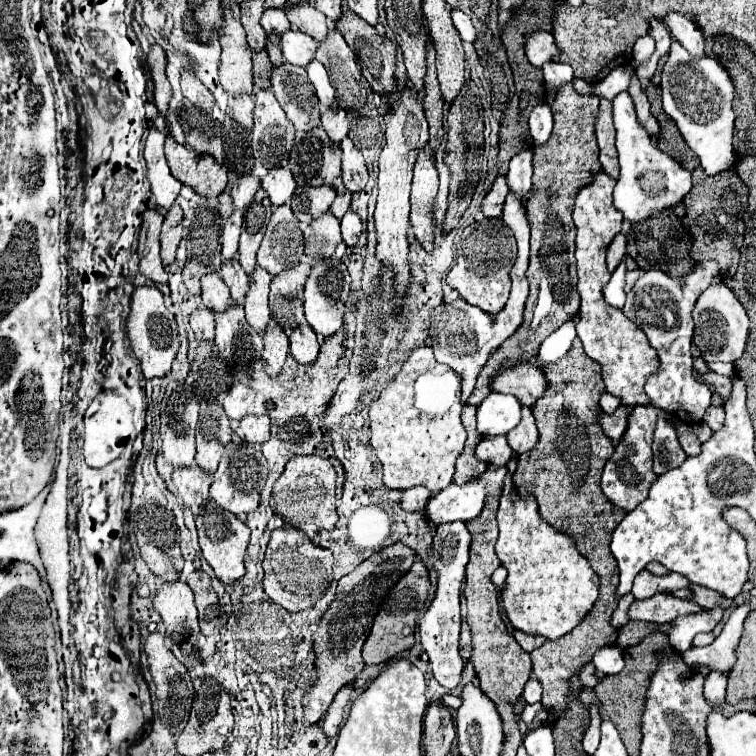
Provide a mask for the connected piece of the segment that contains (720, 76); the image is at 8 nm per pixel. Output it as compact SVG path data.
M673 41L661 75L661 91L665 113L675 121L687 145L697 153L703 171L707 175L717 175L731 169L735 163L735 151L731 145L735 121L731 103L735 97L735 85L721 61L715 55L691 57L679 41Z

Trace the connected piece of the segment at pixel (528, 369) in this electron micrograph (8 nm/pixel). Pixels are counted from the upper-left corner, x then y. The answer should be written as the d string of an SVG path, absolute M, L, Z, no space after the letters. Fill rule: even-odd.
M519 363L513 367L503 367L493 379L491 387L497 393L511 393L515 395L521 405L533 405L539 397L543 397L547 381L539 367L531 363Z

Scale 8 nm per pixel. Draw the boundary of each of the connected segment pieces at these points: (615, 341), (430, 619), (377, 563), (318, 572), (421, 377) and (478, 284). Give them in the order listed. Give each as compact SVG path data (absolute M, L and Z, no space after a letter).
M604 171L595 175L591 185L585 185L579 189L575 197L573 207L573 223L577 229L577 273L579 283L577 291L581 295L581 309L577 319L577 337L583 343L585 355L591 357L601 365L601 377L607 387L607 391L615 397L621 397L623 405L637 407L637 405L649 405L649 397L645 395L643 387L647 377L657 369L657 355L651 349L645 333L629 321L621 309L613 309L603 299L603 287L605 281L609 281L611 273L605 265L605 251L613 237L621 231L621 211L613 205L613 187L615 179L611 179Z
M463 521L445 523L445 525L437 527L433 545L431 545L431 553L439 561L433 565L437 571L437 591L435 591L435 599L431 601L427 613L423 615L423 619L419 619L421 647L429 655L433 677L439 681L439 685L443 685L449 691L457 689L457 685L461 683L461 673L463 673L463 659L459 655L459 633L461 633L459 589L461 589L461 583L465 581L469 541L471 541L471 535Z
M395 543L371 555L361 565L357 565L349 575L339 579L335 599L331 601L329 609L323 613L317 631L313 633L313 653L315 653L313 665L317 669L317 679L313 681L313 685L303 697L303 709L305 709L303 723L305 725L315 725L317 721L321 721L335 693L341 687L353 683L355 677L363 671L365 663L361 659L361 647L371 631L379 605L383 603L387 591L411 569L415 559L417 559L415 553L407 545Z
M281 527L271 531L271 539L263 559L263 591L269 595L271 601L279 603L291 613L303 611L313 607L327 591L333 579L333 555L329 549L317 547L311 539L301 533L297 527Z
M417 347L369 409L371 447L383 465L385 487L403 491L423 485L437 493L451 483L455 459L467 439L461 409L461 377L451 367L437 363L431 347Z
M483 219L463 229L461 241L457 243L457 263L447 273L447 285L457 289L459 295L495 317L507 303L511 291L509 271L517 257L517 245L511 229L501 219Z

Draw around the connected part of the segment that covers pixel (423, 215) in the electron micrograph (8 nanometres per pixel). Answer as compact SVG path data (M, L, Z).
M429 145L421 149L413 167L413 189L411 189L411 225L413 235L423 243L427 251L433 249L433 199L437 195L439 175L435 169L433 151Z

